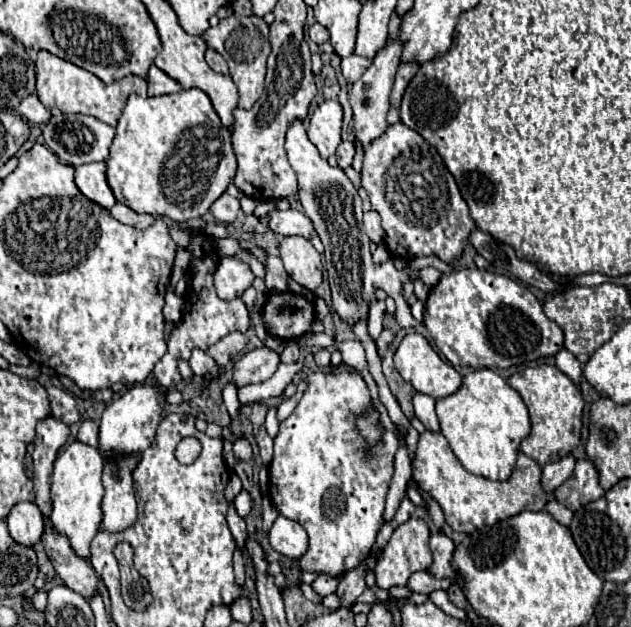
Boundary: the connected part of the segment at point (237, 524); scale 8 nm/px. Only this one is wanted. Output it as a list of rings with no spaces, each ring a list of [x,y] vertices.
[[[231,504],[228,507],[226,520],[235,540],[236,546],[243,549],[245,547],[247,537],[246,523],[245,520],[237,514],[234,504]]]

